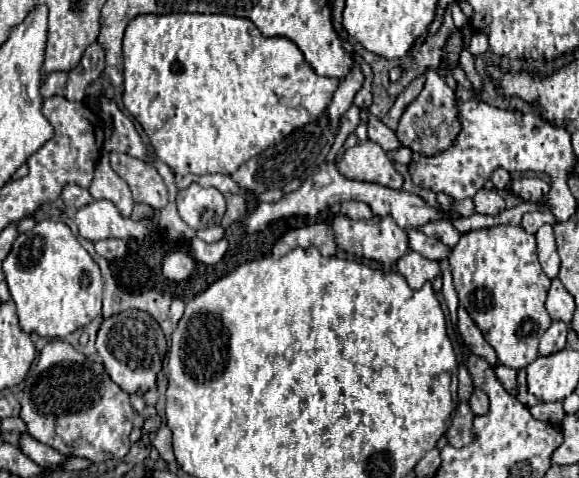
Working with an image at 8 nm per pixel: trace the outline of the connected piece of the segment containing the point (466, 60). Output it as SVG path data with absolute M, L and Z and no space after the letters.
M465 46L463 50L461 50L461 54L459 54L459 66L465 70L465 74L467 74L467 78L471 80L471 84L475 86L475 88L481 88L481 76L475 72L475 68L473 68L473 56L471 56L471 52L469 52L469 48Z

